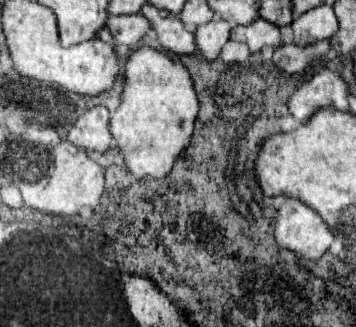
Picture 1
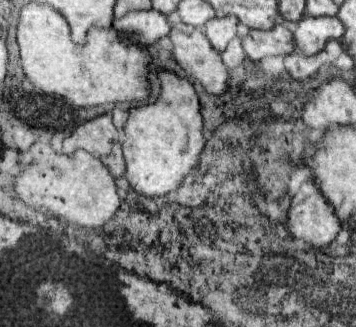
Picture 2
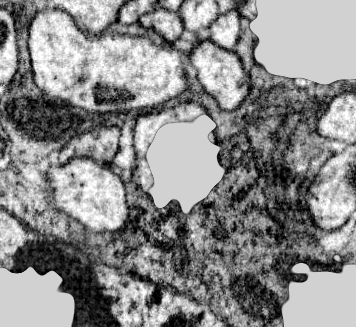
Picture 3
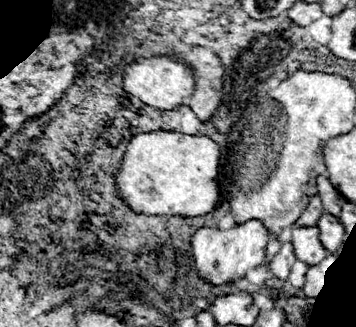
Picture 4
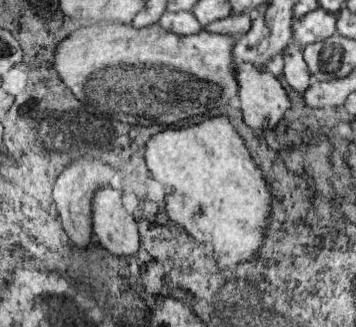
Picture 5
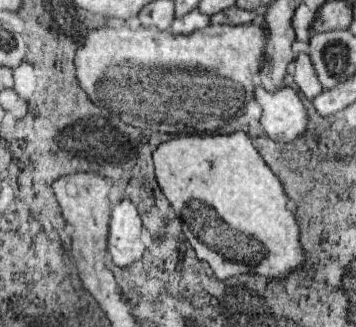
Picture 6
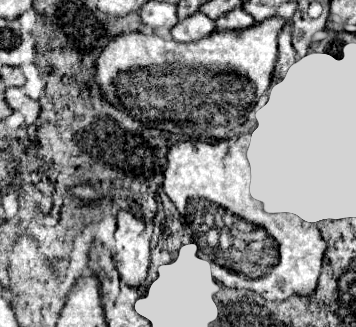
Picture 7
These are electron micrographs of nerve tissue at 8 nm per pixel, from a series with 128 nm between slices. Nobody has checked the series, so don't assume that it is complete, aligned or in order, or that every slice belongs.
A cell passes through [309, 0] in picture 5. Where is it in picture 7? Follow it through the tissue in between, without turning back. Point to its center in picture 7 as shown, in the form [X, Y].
[308, 30]

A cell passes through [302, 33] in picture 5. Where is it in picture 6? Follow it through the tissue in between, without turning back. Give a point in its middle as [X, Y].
[337, 14]

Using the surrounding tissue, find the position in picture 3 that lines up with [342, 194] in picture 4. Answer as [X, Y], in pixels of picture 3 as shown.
[142, 0]

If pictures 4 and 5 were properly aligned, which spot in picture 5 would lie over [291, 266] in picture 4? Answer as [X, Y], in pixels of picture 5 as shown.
[232, 22]

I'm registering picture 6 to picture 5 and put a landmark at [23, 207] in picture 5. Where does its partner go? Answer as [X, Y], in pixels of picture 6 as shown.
[21, 202]

